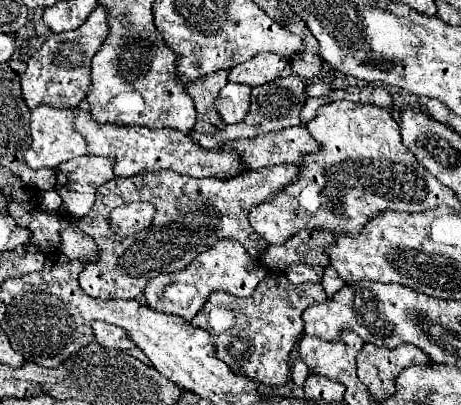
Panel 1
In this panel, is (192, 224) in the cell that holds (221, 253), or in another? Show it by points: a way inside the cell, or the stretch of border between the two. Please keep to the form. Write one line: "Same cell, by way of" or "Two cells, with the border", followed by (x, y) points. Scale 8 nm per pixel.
Two cells, with the border (144, 289), (152, 278), (183, 270), (191, 261), (199, 257), (201, 253), (213, 248), (216, 242), (223, 239), (237, 240), (252, 258), (260, 259)

